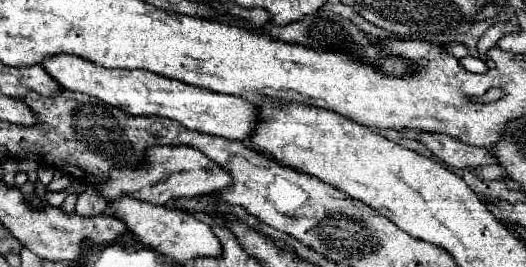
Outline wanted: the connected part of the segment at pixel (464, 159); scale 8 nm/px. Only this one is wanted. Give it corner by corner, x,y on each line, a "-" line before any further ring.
420,133
418,141
432,151
438,159
452,167
478,167
484,163
496,163
494,155
484,147
472,147
446,133

